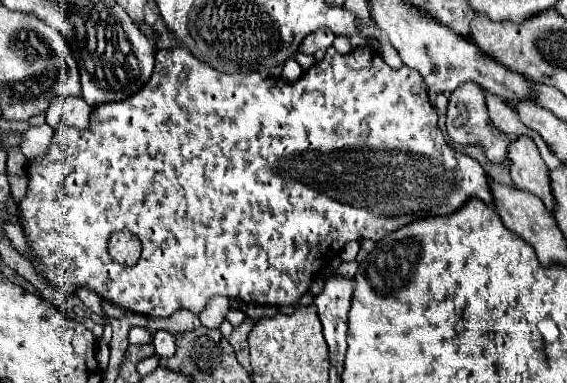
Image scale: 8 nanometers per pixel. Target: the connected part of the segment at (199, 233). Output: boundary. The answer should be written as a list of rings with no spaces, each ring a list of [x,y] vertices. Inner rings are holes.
[[[373,46],[355,48],[349,54],[339,54],[335,48],[329,48],[325,58],[311,66],[297,82],[285,82],[281,78],[261,78],[259,74],[223,74],[199,62],[187,48],[159,50],[155,54],[153,78],[137,94],[133,94],[133,98],[127,98],[125,102],[109,102],[105,106],[97,106],[97,110],[91,112],[91,122],[85,130],[61,126],[55,132],[49,154],[39,162],[29,164],[27,178],[29,190],[21,202],[29,236],[27,242],[39,260],[39,266],[35,268],[43,276],[47,274],[45,280],[55,284],[65,298],[69,298],[77,286],[85,286],[121,308],[159,318],[167,318],[179,308],[187,308],[199,314],[205,308],[207,300],[215,294],[235,298],[245,304],[297,306],[299,296],[309,290],[309,284],[317,276],[317,272],[325,268],[347,242],[379,242],[383,236],[407,226],[413,220],[453,214],[471,198],[479,198],[489,206],[493,202],[491,180],[481,168],[481,164],[467,154],[453,150],[441,134],[437,126],[437,112],[429,102],[423,78],[407,66],[393,70],[383,62],[381,54],[375,52]],[[117,230],[127,230],[141,240],[143,250],[135,266],[123,266],[109,258],[107,240]]]

